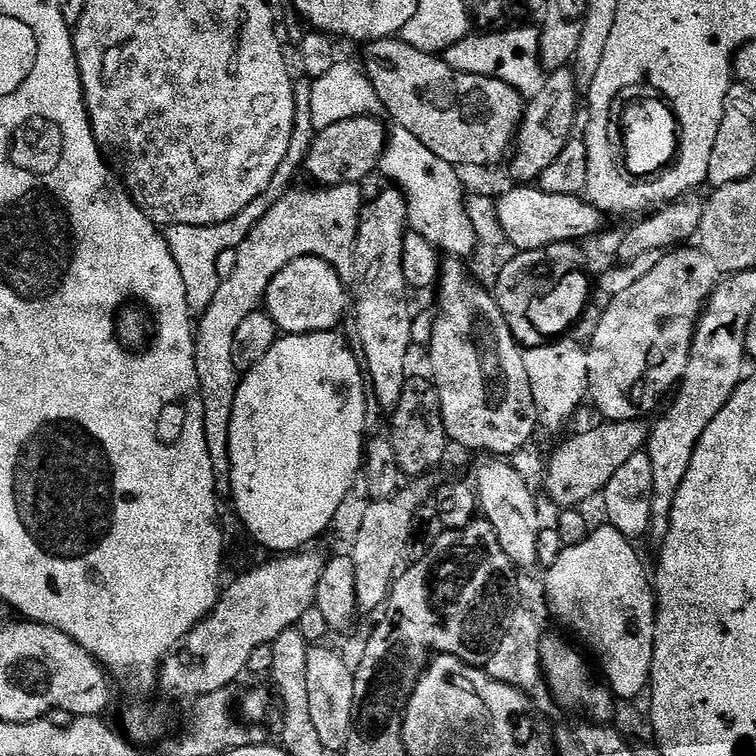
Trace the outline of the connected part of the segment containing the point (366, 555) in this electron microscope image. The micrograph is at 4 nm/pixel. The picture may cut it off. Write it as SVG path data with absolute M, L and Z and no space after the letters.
M424 478L417 479L409 486L401 487L396 495L388 500L372 500L369 508L360 516L360 525L356 528L356 541L352 544L350 555L354 562L354 586L356 587L356 606L361 613L372 612L381 607L387 601L388 594L392 590L393 583L398 575L398 567L396 563L400 559L405 559L408 542L414 535L414 529L417 527L416 511L424 504L424 499L429 499L430 488L428 492L428 480Z

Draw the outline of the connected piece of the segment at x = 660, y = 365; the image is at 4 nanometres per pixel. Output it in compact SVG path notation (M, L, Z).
M699 247L677 248L680 248L677 252L665 251L653 270L638 278L638 282L634 282L630 290L625 290L607 301L608 309L601 314L600 321L592 332L592 341L587 341L587 399L590 404L592 400L593 406L604 415L601 417L605 421L639 420L647 417L647 412L655 413L656 403L664 395L667 397L670 390L675 389L684 378L696 324L700 321L700 313L703 312L712 289L718 283L718 273L710 258L706 258L706 254L700 251Z

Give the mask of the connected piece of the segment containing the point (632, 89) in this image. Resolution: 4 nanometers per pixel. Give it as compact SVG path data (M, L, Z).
M640 78L632 84L620 86L608 106L606 140L608 150L618 152L620 158L614 164L616 172L660 172L660 182L680 162L684 128L678 126L678 114L674 104L656 104L650 78Z

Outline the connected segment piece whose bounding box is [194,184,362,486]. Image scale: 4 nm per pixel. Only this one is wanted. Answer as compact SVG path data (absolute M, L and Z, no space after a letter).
M343 184L333 188L317 187L316 192L289 191L250 230L250 234L236 249L238 266L234 274L220 281L218 294L199 317L194 328L196 338L196 369L200 379L200 397L204 407L206 446L214 466L217 485L229 483L228 435L230 418L234 414L234 398L242 379L234 366L234 334L246 318L265 303L272 279L291 260L300 256L317 256L333 266L351 265L352 246L360 223L362 199L360 184Z

